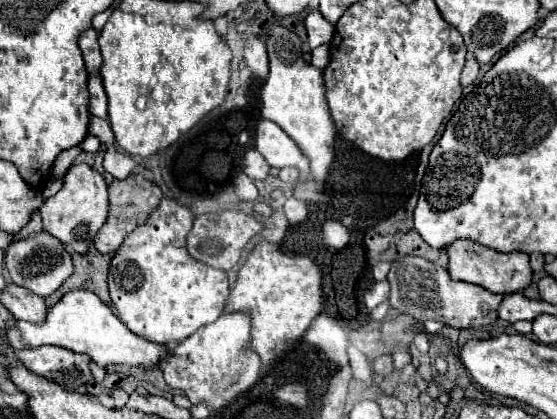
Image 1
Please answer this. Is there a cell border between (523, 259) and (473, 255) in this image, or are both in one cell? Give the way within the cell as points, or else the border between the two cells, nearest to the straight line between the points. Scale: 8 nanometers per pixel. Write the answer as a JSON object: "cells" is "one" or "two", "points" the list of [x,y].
{"cells":"one","points":[[497,265],[474,256]]}

